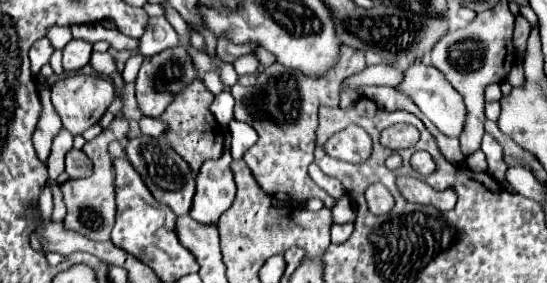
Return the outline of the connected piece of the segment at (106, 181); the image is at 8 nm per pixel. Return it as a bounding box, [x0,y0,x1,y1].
[62,116,130,242]

